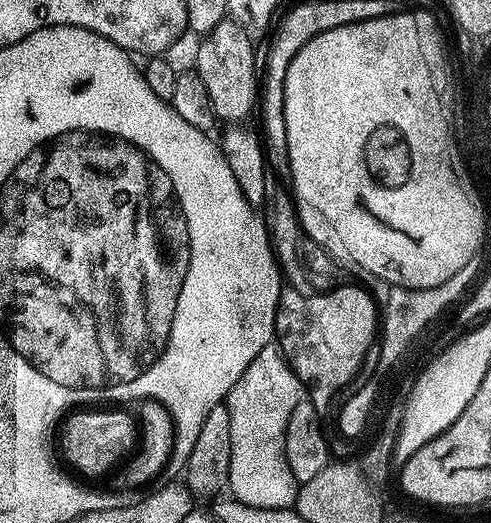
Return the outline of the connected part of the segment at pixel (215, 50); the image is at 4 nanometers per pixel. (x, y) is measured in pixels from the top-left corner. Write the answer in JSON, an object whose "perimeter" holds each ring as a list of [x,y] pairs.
{"perimeter":[[[224,19],[200,42],[195,70],[200,75],[213,101],[220,120],[243,121],[257,103],[258,78],[255,79],[254,43],[246,30],[233,19]]]}

